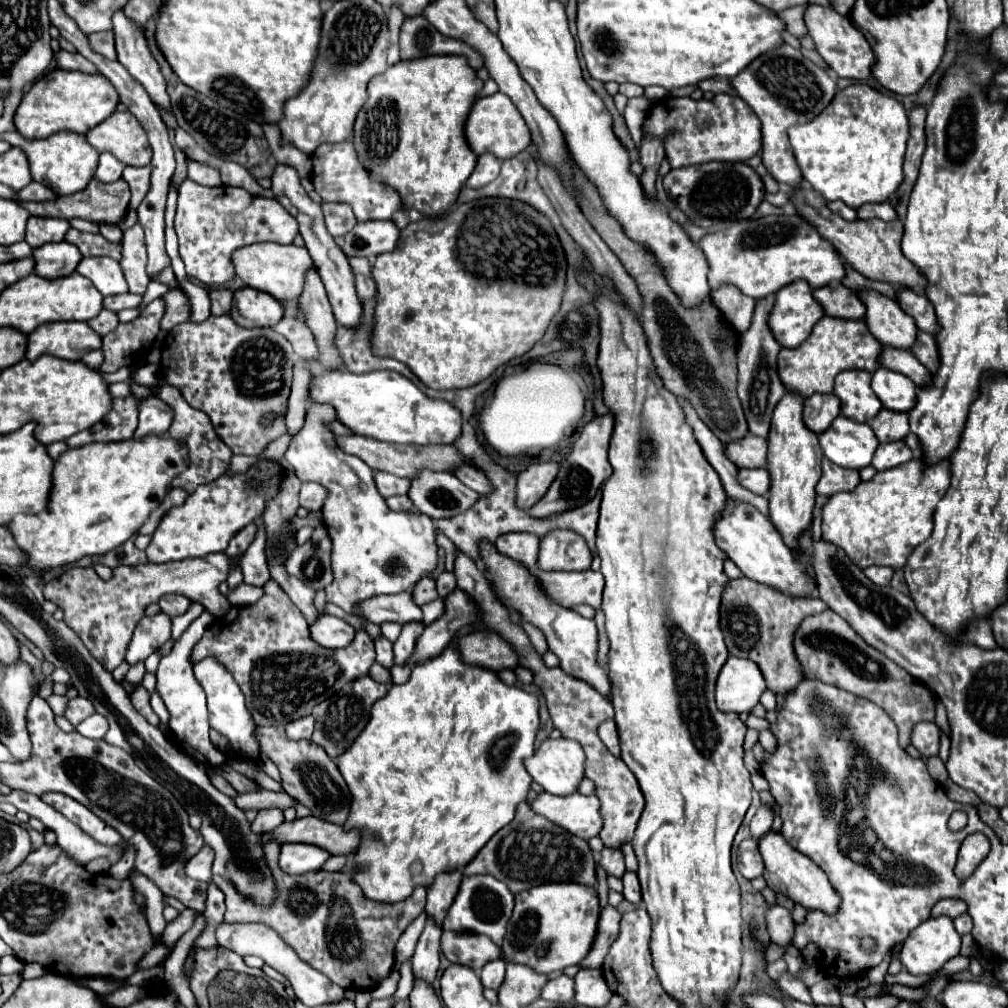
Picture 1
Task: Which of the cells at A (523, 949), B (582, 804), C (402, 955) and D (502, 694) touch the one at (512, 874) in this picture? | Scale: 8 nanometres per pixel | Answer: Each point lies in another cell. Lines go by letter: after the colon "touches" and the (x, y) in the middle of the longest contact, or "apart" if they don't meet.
A: touches (555, 882)
B: touches (555, 824)
C: apart
D: touches (496, 832)

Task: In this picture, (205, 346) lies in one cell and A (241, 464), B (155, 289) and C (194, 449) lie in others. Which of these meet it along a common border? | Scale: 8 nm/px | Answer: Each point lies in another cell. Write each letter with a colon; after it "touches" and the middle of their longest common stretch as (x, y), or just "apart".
A: touches (244, 454)
B: apart
C: touches (200, 410)

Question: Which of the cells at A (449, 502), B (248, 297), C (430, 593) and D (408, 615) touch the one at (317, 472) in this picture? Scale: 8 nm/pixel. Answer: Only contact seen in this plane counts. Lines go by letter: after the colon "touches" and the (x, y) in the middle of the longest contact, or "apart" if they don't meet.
A: touches (423, 513)
B: apart
C: touches (417, 582)
D: touches (378, 595)

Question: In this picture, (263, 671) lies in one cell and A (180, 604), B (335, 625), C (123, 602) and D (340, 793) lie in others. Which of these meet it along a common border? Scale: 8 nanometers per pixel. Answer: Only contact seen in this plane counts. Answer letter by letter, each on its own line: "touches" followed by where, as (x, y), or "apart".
A: apart
B: touches (326, 647)
C: touches (224, 613)
D: touches (270, 725)

